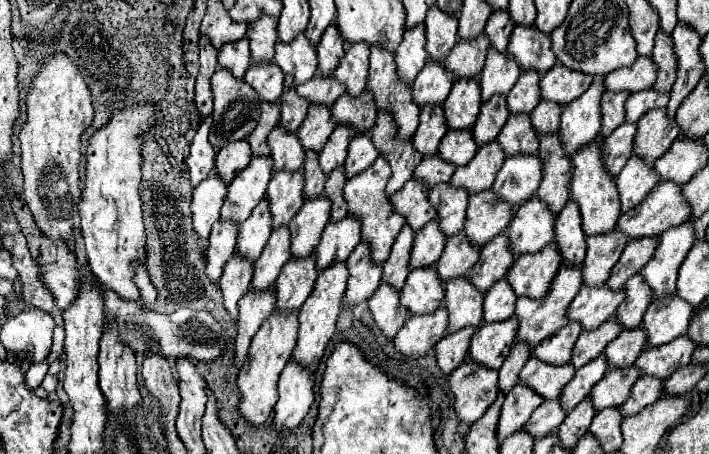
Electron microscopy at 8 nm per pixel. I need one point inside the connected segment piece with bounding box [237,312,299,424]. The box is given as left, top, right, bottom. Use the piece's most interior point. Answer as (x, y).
(272, 346)

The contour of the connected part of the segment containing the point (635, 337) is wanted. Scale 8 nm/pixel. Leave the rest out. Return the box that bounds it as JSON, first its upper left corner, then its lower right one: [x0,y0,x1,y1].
[605,328,647,366]

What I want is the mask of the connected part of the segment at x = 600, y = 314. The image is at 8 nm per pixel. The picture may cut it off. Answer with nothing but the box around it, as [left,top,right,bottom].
[567,282,625,330]

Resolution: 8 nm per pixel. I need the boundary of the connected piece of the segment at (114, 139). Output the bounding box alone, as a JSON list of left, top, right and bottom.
[79,104,155,300]

